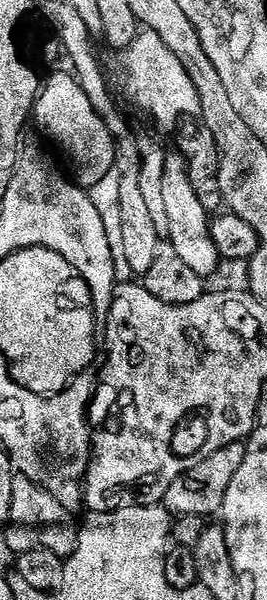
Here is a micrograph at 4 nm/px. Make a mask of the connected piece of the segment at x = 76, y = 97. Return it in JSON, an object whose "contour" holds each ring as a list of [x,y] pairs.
{"contour":[[[70,72],[55,73],[46,78],[45,84],[35,100],[34,124],[39,124],[75,164],[73,180],[76,185],[90,190],[101,183],[101,179],[112,176],[115,168],[115,141],[109,135],[109,127],[93,111],[89,95],[79,86],[79,81]]]}

